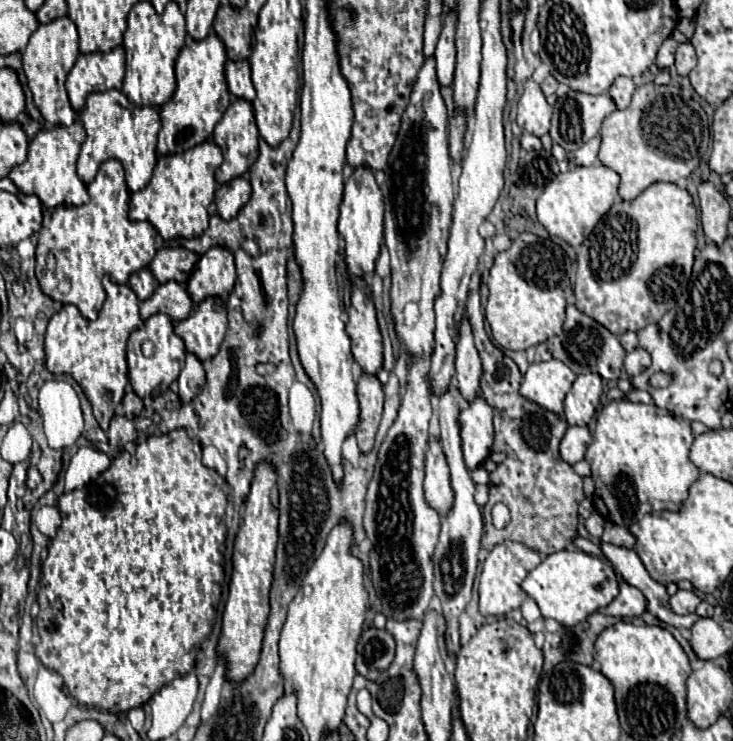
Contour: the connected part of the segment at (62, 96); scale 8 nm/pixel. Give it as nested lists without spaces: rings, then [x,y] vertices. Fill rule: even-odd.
[[[58,17],[46,25],[40,25],[24,53],[22,53],[22,61],[24,61],[24,71],[26,71],[26,79],[28,79],[28,87],[34,95],[34,103],[40,109],[42,117],[50,123],[50,125],[64,125],[68,127],[70,123],[76,121],[76,111],[72,109],[70,101],[68,101],[68,93],[64,87],[66,75],[72,69],[76,57],[80,55],[78,51],[78,31],[76,25],[68,19],[68,17]]]

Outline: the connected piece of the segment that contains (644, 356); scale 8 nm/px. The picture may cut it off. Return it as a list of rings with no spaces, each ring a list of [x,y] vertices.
[[[638,347],[638,349],[630,351],[630,353],[626,353],[624,369],[626,369],[626,373],[628,373],[630,377],[640,375],[648,365],[650,365],[650,355],[648,355],[642,347]]]

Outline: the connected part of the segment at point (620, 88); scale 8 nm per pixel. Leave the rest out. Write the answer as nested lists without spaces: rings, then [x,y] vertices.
[[[618,77],[610,87],[610,97],[614,99],[618,109],[626,109],[630,105],[634,91],[636,91],[636,83],[630,77]]]

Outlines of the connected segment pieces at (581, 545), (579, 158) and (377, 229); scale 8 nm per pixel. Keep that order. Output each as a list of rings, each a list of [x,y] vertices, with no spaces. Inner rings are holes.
[[[574,537],[574,547],[576,549],[582,549],[582,551],[586,551],[586,553],[594,553],[594,555],[602,555],[600,553],[600,549],[590,541],[590,539],[584,539],[584,537]]]
[[[594,137],[588,143],[584,143],[580,149],[572,151],[568,157],[576,165],[592,165],[598,159],[598,149],[600,149],[600,137]]]
[[[356,169],[350,181],[344,187],[344,199],[340,205],[338,231],[346,241],[344,257],[350,277],[366,277],[374,271],[378,249],[382,245],[382,219],[384,219],[384,203],[382,193],[374,181],[374,173],[370,169]]]

